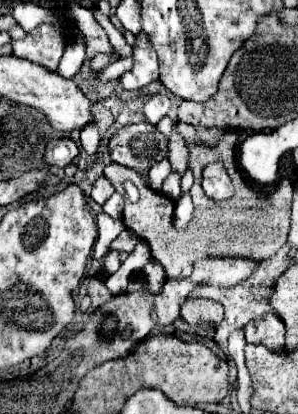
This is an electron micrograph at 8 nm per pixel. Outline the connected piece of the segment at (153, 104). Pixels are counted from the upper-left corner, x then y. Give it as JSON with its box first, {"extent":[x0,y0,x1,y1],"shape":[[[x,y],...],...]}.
{"extent":[145,93,171,125],"shape":[[[161,93],[151,95],[145,101],[145,117],[147,117],[147,121],[151,125],[157,125],[159,119],[169,113],[169,107],[171,107],[171,103],[169,103],[169,97],[167,95],[161,95]]]}

